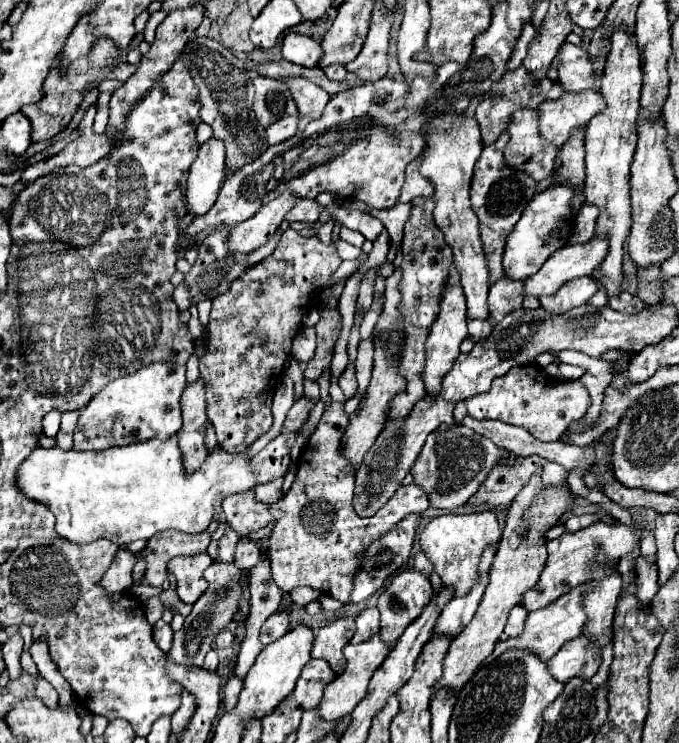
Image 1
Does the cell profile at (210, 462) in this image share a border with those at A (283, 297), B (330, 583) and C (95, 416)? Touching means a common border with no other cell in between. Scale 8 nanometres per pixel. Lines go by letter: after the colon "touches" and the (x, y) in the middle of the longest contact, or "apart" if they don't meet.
A: touches (230, 450)
B: touches (238, 493)
C: touches (124, 445)

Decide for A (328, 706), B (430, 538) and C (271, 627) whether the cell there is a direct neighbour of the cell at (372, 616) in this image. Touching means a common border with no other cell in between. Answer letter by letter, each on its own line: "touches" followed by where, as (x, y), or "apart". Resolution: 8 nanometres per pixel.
A: touches (366, 640)
B: apart
C: apart

